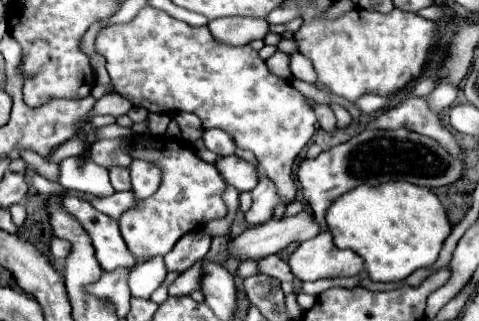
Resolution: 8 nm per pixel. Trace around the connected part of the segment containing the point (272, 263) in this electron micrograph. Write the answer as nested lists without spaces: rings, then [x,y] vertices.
[[[274,254],[264,256],[264,258],[256,260],[256,264],[258,264],[258,270],[260,270],[262,274],[274,276],[274,278],[278,278],[278,280],[282,280],[282,282],[288,282],[288,280],[294,282],[294,284],[296,284],[296,292],[300,292],[300,282],[292,276],[288,264],[286,264],[284,260],[280,260],[278,256],[274,256]]]

